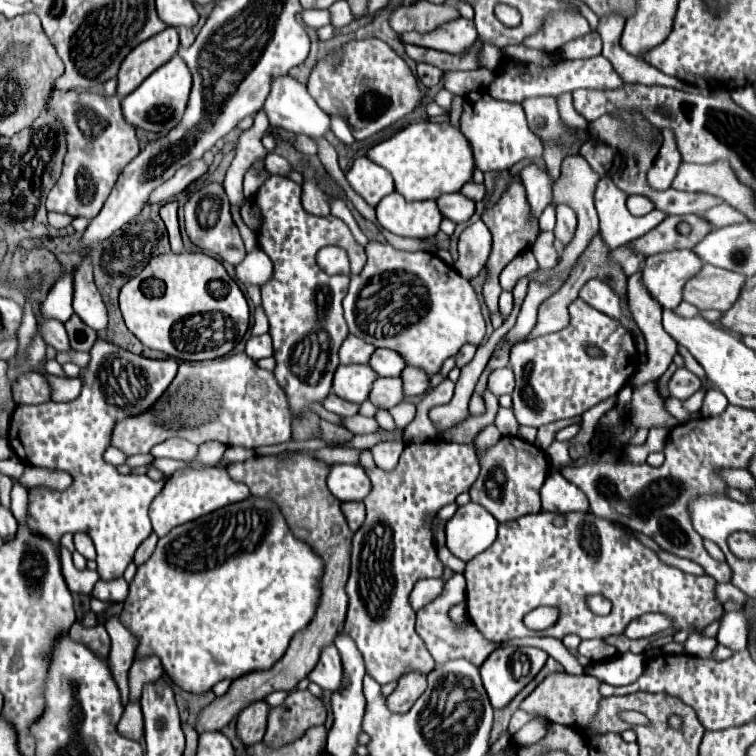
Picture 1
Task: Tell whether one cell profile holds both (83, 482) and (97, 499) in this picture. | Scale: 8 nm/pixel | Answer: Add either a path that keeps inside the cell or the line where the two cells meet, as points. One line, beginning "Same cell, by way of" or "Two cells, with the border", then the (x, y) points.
Same cell, by way of (94, 487)

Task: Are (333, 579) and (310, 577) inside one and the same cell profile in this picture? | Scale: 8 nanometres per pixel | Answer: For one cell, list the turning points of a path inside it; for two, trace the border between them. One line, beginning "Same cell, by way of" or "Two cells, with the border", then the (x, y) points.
Two cells, with the border (315, 618), (321, 596), (321, 577), (325, 572), (325, 564), (321, 556), (317, 555), (312, 547), (309, 547), (300, 539)

